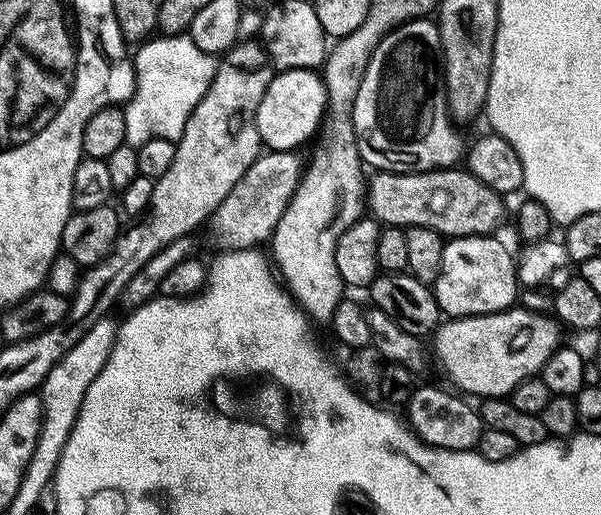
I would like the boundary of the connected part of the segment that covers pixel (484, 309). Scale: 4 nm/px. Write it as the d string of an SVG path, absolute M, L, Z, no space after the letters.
M496 235L453 237L445 244L442 251L442 271L434 286L441 314L449 318L473 317L502 313L517 304L517 258L498 238Z

